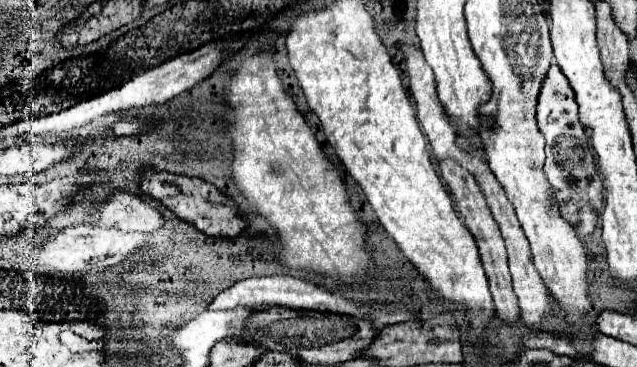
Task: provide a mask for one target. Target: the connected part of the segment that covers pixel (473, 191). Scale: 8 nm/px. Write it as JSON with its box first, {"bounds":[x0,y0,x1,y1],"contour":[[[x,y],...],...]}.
{"bounds":[439,160,521,324],"contour":[[[443,160],[439,164],[439,168],[441,168],[441,176],[443,176],[445,184],[449,186],[449,190],[453,192],[453,196],[457,200],[457,208],[459,208],[459,214],[461,214],[465,226],[469,228],[469,232],[473,234],[473,238],[477,242],[481,264],[483,264],[483,270],[487,274],[489,290],[491,290],[491,296],[493,296],[493,302],[495,302],[495,310],[499,312],[499,316],[503,320],[513,324],[519,318],[519,312],[521,312],[519,310],[519,300],[515,298],[515,292],[513,292],[513,286],[511,286],[511,274],[509,274],[509,266],[507,266],[507,254],[505,254],[503,238],[499,234],[499,228],[495,226],[495,220],[491,218],[491,212],[487,210],[485,198],[483,198],[479,186],[477,186],[473,174],[467,172],[465,168],[461,168],[455,160]]]}

